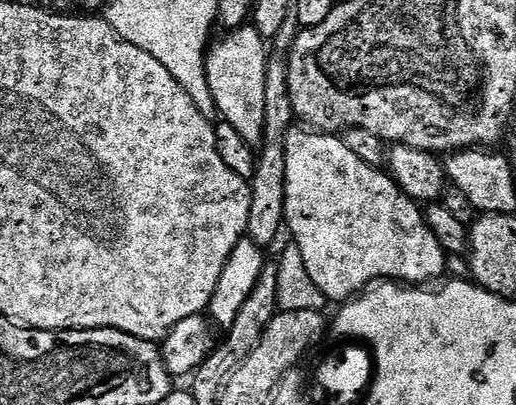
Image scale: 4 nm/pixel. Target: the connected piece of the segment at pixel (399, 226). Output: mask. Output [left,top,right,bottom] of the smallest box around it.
[285,128,447,303]

